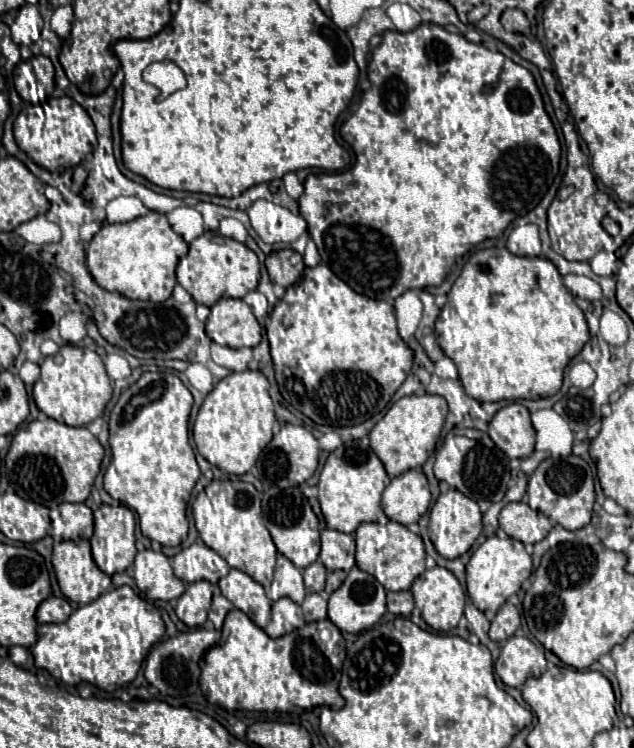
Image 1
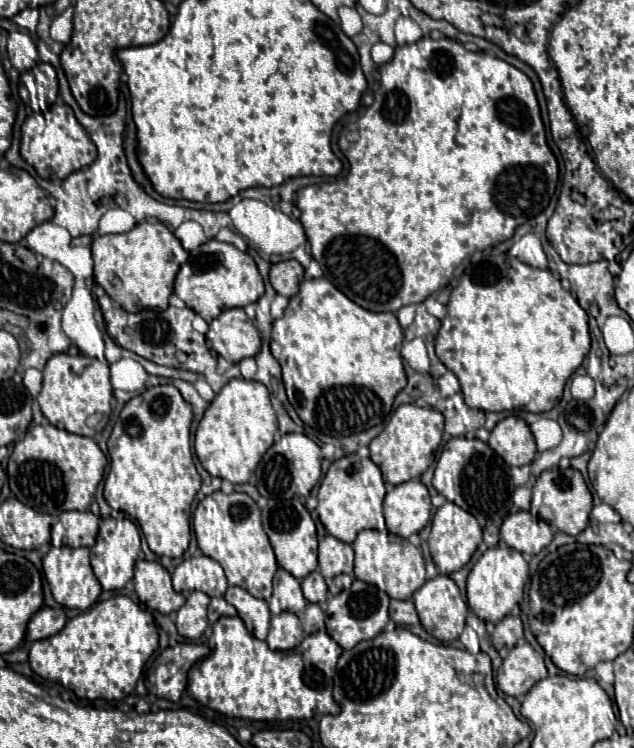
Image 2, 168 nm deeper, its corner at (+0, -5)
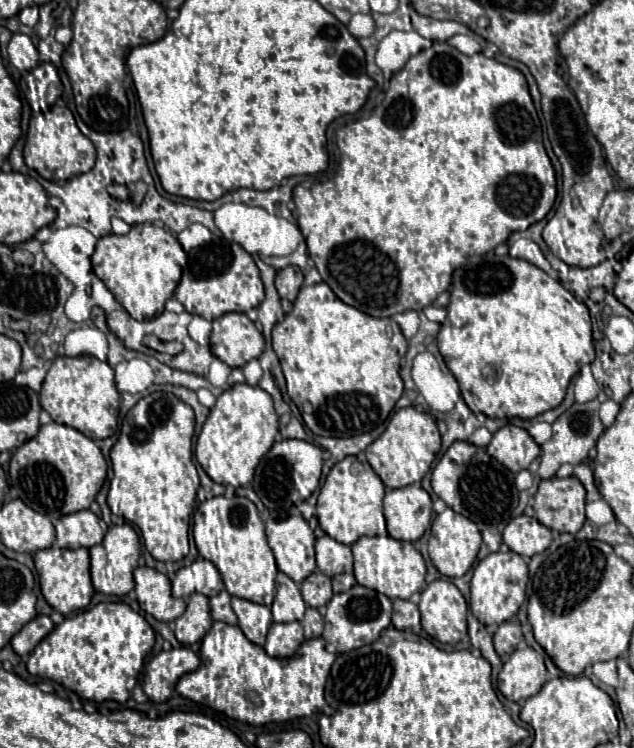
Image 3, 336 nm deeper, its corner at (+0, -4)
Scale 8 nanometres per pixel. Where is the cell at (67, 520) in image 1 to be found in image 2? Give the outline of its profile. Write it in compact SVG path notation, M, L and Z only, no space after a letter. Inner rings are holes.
M64 511L51 530L54 547L92 547L98 535L98 517L90 511Z

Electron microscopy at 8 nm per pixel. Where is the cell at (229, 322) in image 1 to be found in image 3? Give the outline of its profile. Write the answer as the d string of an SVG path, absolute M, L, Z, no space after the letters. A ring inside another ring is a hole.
M222 314L214 320L210 350L230 368L242 368L246 362L260 358L264 352L264 336L246 314Z

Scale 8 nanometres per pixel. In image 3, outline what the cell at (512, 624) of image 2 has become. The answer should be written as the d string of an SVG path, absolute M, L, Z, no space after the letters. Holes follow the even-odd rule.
M504 622L498 626L498 630L494 634L494 648L496 648L498 656L512 654L520 640L522 640L520 624L518 622Z

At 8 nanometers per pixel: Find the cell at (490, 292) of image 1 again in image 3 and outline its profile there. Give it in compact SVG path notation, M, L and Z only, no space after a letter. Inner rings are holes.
M498 256L496 262L480 258L476 264L454 270L448 318L436 340L448 370L460 384L464 402L474 414L482 412L488 418L530 420L560 406L572 376L594 360L588 308L544 270L512 256Z

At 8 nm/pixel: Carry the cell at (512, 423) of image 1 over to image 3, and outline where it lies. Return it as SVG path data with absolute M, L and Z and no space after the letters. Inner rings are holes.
M510 424L494 432L486 452L500 464L504 464L510 472L520 472L526 470L540 454L540 446L526 430Z

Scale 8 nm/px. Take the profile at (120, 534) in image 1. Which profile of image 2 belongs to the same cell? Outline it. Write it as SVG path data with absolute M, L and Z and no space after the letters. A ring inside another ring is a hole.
M114 517L102 519L98 539L92 547L90 559L92 559L94 575L98 577L104 591L122 589L132 579L134 575L132 567L134 567L134 561L138 559L138 553L140 553L140 531L130 519L126 517L124 519L114 519Z

